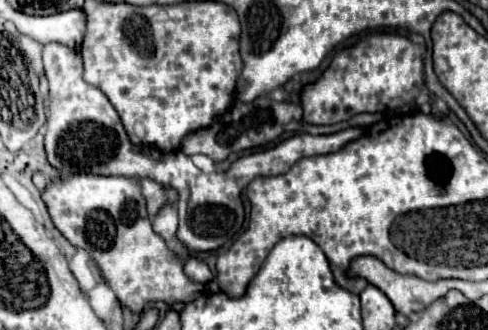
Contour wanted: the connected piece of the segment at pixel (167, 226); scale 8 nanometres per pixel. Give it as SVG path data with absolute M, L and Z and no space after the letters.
M173 203L163 205L151 223L153 223L155 233L161 235L165 241L173 239L177 231L177 207Z

